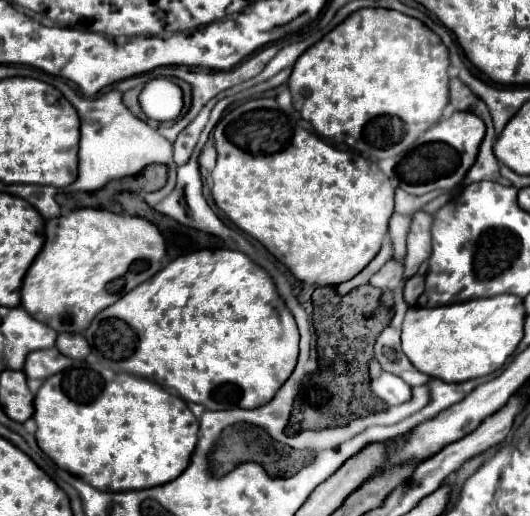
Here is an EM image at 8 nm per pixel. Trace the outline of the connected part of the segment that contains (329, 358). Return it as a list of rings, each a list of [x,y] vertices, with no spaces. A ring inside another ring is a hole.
[[[365,284],[345,296],[337,294],[333,286],[319,286],[313,292],[313,326],[317,332],[319,368],[299,390],[289,426],[295,426],[297,430],[323,430],[345,426],[355,418],[383,410],[383,402],[377,400],[369,388],[369,360],[373,360],[377,334],[381,334],[391,318],[393,310],[381,304],[381,290],[375,286]]]

